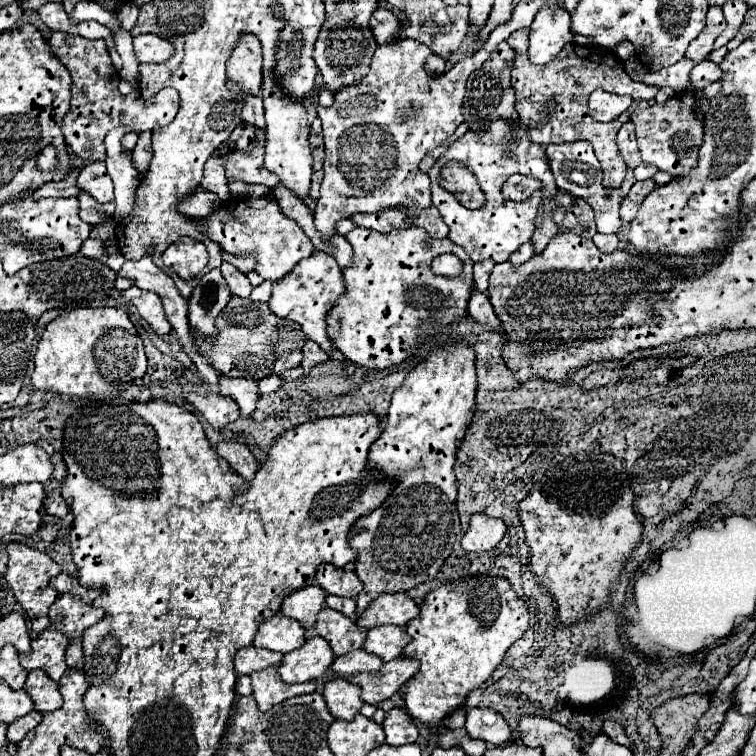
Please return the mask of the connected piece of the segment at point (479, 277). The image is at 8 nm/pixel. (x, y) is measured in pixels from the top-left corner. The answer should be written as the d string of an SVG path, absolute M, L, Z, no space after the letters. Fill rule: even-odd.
M482 261L482 263L474 263L474 285L478 291L486 291L488 287L488 277L490 277L490 271L496 263L492 261Z

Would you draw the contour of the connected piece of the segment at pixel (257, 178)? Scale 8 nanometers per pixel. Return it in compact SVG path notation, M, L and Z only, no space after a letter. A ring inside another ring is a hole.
M252 149L248 153L232 151L226 163L226 177L232 181L262 183L272 189L278 185L276 175L272 175L264 167L264 149Z

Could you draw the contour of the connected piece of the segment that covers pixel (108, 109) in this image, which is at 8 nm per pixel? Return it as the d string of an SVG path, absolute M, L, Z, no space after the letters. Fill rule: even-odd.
M54 31L50 37L50 47L52 51L56 51L56 55L60 55L60 61L72 71L72 101L68 115L62 119L62 133L66 137L68 147L78 157L90 161L104 161L104 135L118 125L128 125L136 131L144 131L168 125L176 117L178 95L170 87L158 91L152 99L142 99L140 95L120 95L120 77L116 75L116 69L110 61L104 39L90 41L78 35Z

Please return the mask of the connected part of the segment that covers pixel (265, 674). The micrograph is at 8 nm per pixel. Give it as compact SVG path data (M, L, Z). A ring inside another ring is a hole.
M268 667L264 671L256 671L250 675L252 679L252 695L260 707L260 711L268 711L270 707L296 697L296 695L306 695L316 689L316 683L298 683L298 685L288 685L280 679L276 667Z

